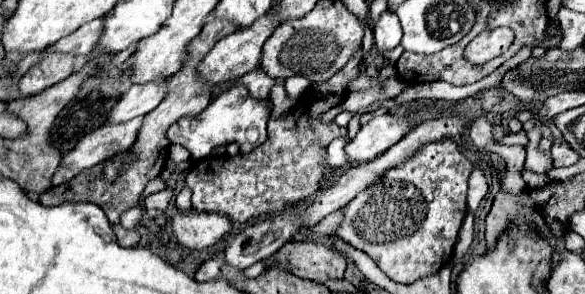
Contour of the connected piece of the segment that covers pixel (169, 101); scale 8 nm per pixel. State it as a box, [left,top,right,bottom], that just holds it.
[40,16,236,248]

